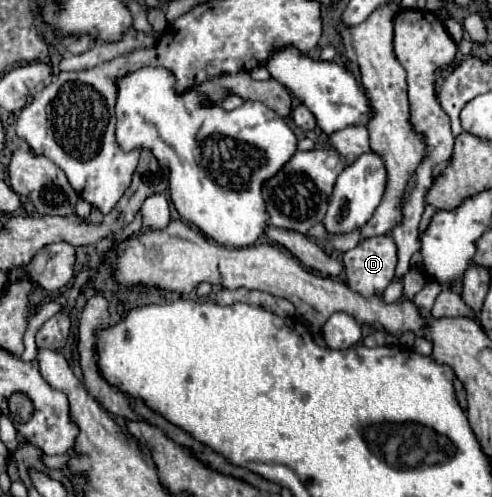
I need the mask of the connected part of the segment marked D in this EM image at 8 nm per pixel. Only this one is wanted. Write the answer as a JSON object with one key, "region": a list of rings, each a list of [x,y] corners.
{"region":[[[389,235],[369,237],[355,249],[343,253],[347,283],[363,297],[383,295],[385,287],[395,277],[397,247]]]}

